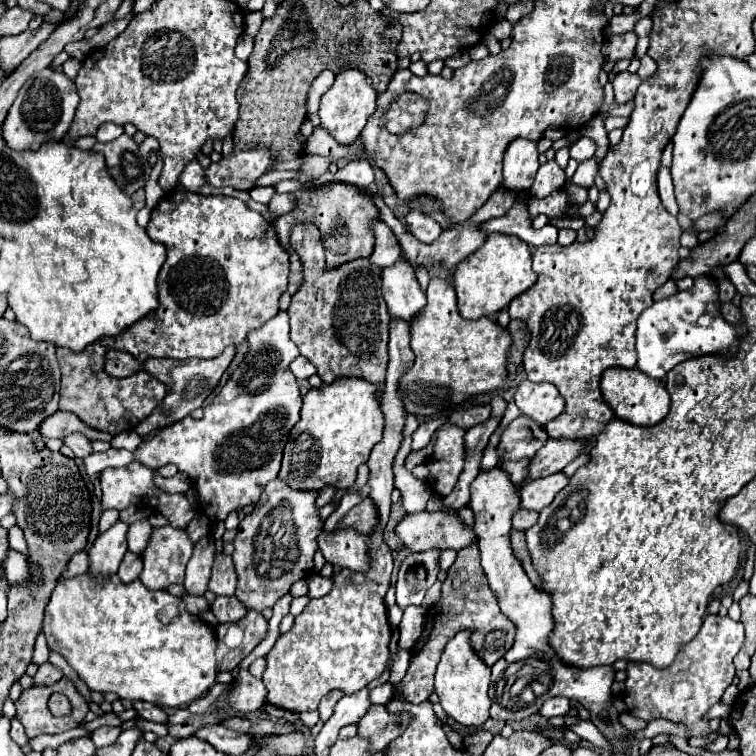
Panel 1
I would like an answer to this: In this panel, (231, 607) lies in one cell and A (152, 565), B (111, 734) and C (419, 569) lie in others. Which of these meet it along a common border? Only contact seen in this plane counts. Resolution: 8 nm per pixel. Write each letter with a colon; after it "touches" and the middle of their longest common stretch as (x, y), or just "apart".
A: apart
B: apart
C: apart

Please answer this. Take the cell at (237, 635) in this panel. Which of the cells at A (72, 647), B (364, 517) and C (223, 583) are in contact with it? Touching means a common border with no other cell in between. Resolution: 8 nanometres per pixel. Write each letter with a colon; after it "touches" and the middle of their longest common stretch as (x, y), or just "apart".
A: touches (215, 650)
B: apart
C: apart

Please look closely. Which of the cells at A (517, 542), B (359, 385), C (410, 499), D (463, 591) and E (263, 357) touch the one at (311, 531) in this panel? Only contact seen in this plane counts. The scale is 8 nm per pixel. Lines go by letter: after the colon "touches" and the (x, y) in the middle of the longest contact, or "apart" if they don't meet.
A: apart
B: touches (293, 488)
C: apart
D: apart
E: touches (264, 489)

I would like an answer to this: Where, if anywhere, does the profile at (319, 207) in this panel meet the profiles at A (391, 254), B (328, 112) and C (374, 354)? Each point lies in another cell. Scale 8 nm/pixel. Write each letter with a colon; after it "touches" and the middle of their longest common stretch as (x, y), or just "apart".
A: touches (372, 236)
B: apart
C: touches (323, 253)

